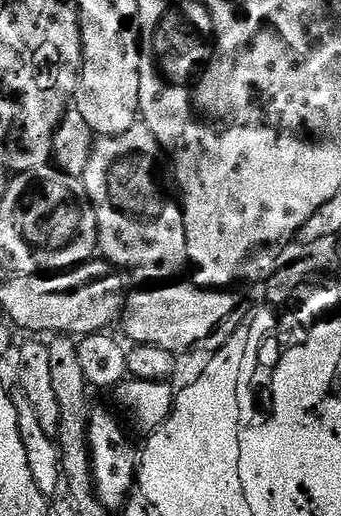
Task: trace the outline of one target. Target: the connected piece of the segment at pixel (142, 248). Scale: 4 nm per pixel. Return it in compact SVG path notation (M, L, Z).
M136 121L125 133L108 135L94 140L87 167L83 170L82 181L89 193L91 203L97 213L99 226L98 250L102 258L112 265L123 262L125 266L140 271L147 281L171 281L182 267L188 266L187 238L183 228L183 204L177 198L177 184L168 156L163 146L153 137L146 123Z

